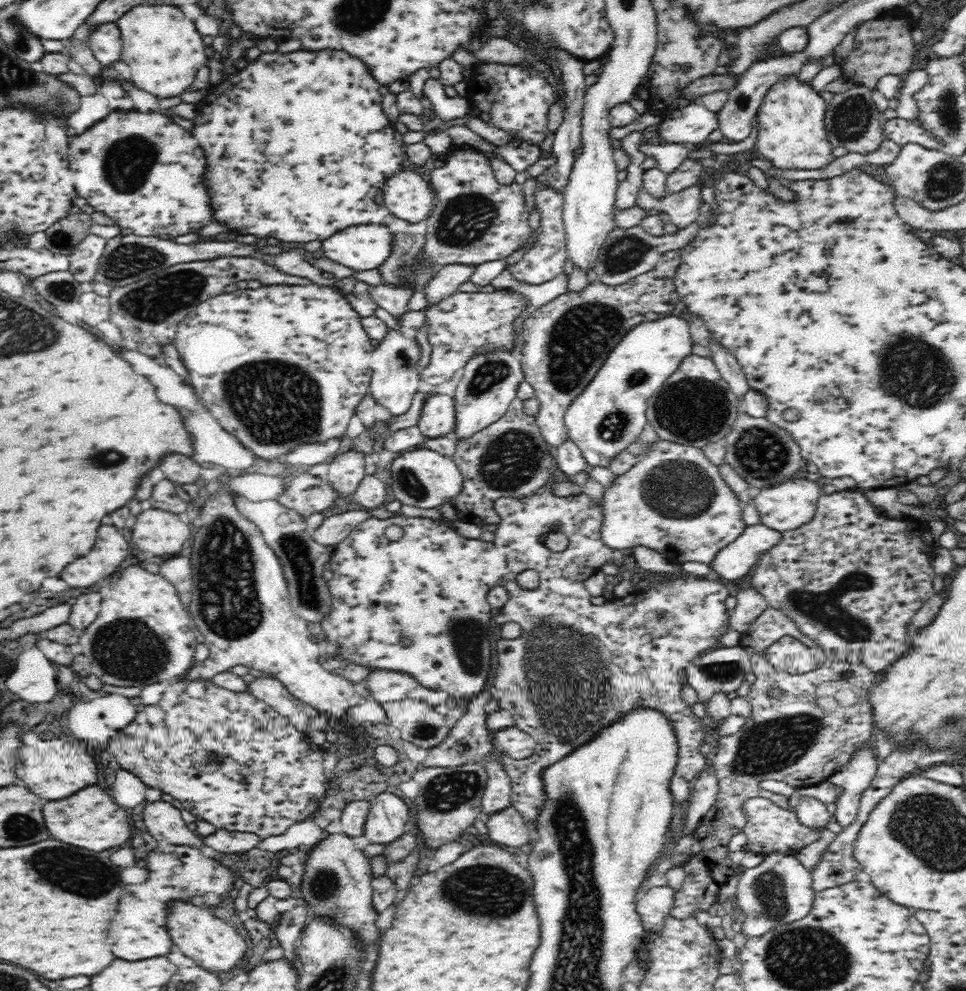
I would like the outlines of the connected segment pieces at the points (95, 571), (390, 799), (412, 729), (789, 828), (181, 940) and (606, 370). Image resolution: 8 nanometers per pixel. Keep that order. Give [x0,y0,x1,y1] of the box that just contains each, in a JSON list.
[[62,524,128,588],[363,793,410,845],[383,699,448,749],[741,797,822,856],[165,899,247,973],[564,315,694,466]]

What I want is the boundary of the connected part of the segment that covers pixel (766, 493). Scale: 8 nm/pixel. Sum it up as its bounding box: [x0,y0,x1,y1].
[752,477,822,533]

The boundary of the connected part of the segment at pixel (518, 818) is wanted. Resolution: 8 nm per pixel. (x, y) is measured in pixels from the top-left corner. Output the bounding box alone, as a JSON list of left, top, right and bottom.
[484,804,530,847]

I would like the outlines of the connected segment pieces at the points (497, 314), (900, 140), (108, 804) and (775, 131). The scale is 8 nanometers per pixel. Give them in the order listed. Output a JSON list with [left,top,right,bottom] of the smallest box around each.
[[420,290,529,386],[881,117,943,150],[44,786,130,850],[755,73,834,169]]

